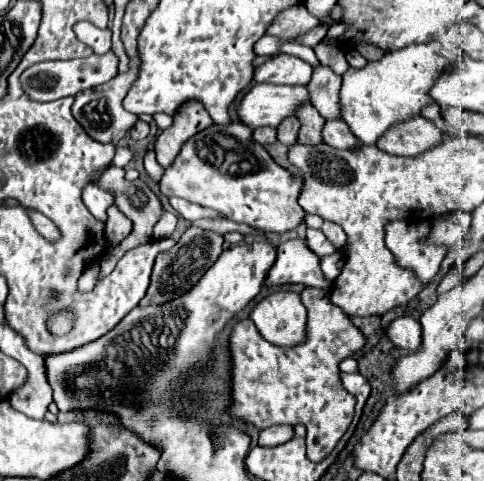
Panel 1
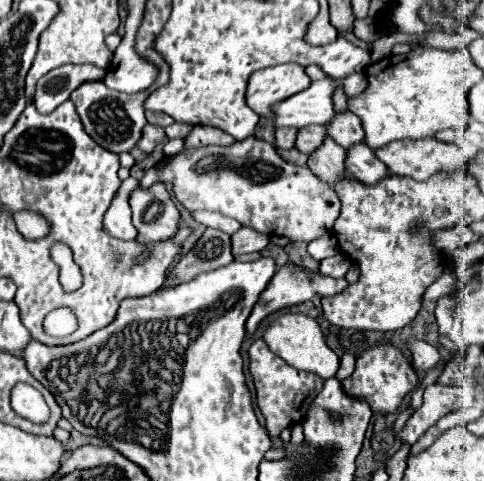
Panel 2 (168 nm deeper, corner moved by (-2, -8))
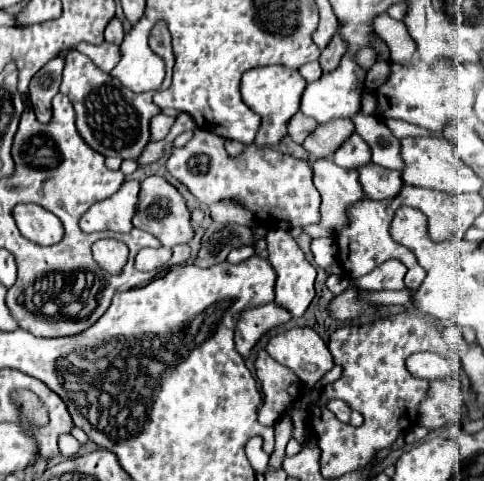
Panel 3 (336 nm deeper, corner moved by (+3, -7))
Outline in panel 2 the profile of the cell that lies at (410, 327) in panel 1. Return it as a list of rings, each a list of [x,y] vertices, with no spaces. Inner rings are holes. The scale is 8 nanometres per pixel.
[[[410,338],[410,340],[408,340],[408,348],[410,348],[410,352],[412,352],[414,366],[420,368],[420,370],[430,370],[430,368],[434,368],[434,366],[438,364],[438,360],[440,360],[438,350],[436,350],[432,344],[428,344],[428,342],[420,340],[420,338]]]

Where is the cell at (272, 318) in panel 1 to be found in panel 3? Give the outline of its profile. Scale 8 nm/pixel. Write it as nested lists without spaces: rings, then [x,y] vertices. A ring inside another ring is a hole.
[[[295,327],[269,339],[267,353],[289,367],[305,387],[313,387],[333,367],[325,341],[309,327]]]

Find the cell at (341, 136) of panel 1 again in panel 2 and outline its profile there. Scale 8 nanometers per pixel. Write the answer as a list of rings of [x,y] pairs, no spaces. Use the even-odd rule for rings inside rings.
[[[354,144],[350,152],[346,152],[346,170],[364,184],[376,184],[388,174],[388,168],[374,156],[374,152],[366,144]]]

